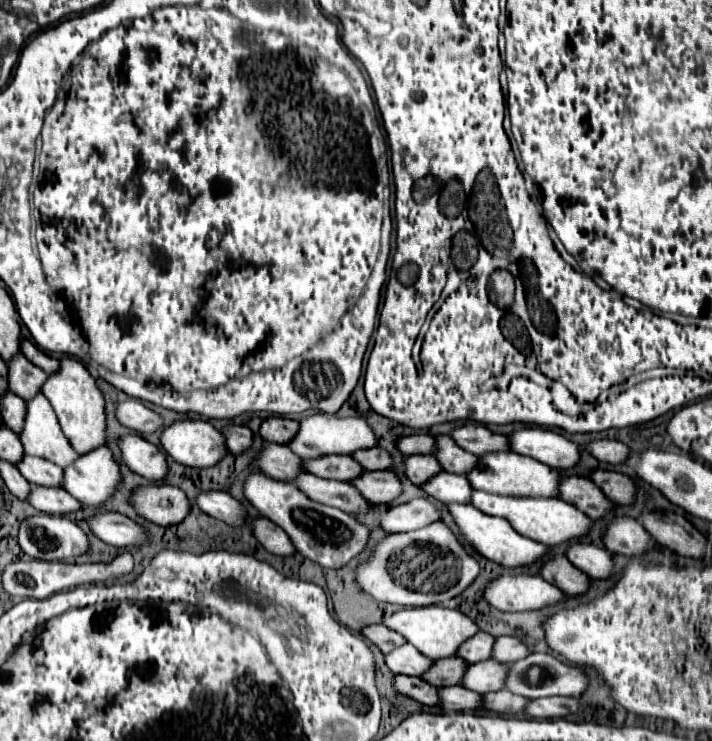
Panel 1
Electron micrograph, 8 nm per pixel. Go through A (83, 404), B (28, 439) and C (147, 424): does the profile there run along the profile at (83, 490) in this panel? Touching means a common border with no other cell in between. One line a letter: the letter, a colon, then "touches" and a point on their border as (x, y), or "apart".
A: touches (91, 449)
B: touches (70, 461)
C: apart

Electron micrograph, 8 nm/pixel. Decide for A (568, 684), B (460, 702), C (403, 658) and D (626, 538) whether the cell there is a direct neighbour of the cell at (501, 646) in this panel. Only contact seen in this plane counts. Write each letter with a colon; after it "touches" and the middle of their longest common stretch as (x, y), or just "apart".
A: touches (520, 658)
B: apart
C: apart
D: apart

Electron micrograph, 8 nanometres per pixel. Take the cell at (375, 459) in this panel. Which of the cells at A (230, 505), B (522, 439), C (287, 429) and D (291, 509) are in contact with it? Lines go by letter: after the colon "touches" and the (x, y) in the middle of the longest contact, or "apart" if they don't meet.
A: apart
B: apart
C: apart
D: apart

